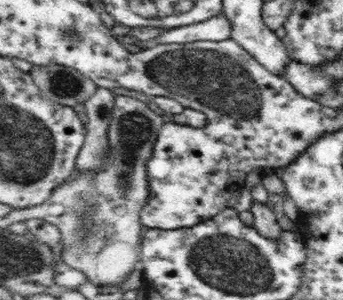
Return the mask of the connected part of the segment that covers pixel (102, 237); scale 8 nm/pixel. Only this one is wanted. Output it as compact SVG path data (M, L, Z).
M115 95L108 144L109 159L96 173L75 173L70 181L52 189L48 200L34 206L34 219L58 226L63 265L82 271L94 284L122 283L139 266L141 211L149 196L147 159L153 152L162 117L147 103Z

